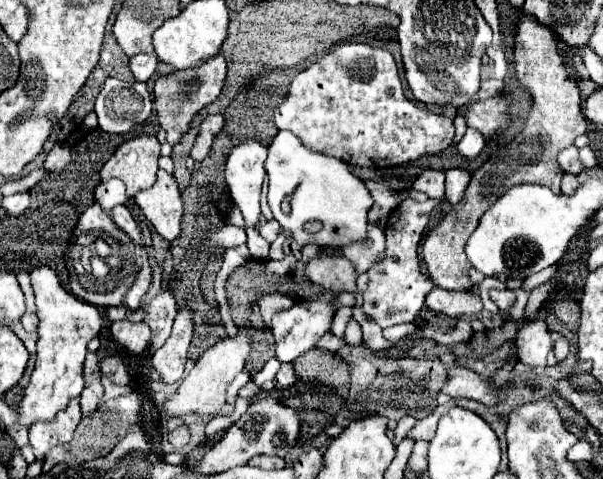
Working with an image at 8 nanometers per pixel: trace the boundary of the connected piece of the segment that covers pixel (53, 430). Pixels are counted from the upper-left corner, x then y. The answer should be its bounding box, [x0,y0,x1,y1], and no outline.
[29,397,81,461]

